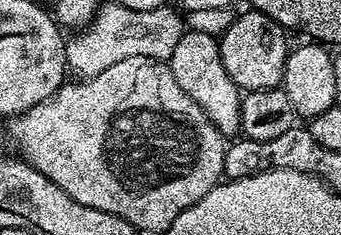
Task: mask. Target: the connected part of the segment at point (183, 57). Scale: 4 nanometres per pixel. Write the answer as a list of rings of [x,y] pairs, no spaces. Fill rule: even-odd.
[[[189,31],[183,32],[168,64],[176,83],[180,83],[182,90],[206,112],[208,119],[212,119],[212,123],[223,135],[234,135],[241,130],[243,94],[236,87],[236,83],[228,79],[228,71],[224,71],[224,63],[220,63],[217,37]]]

